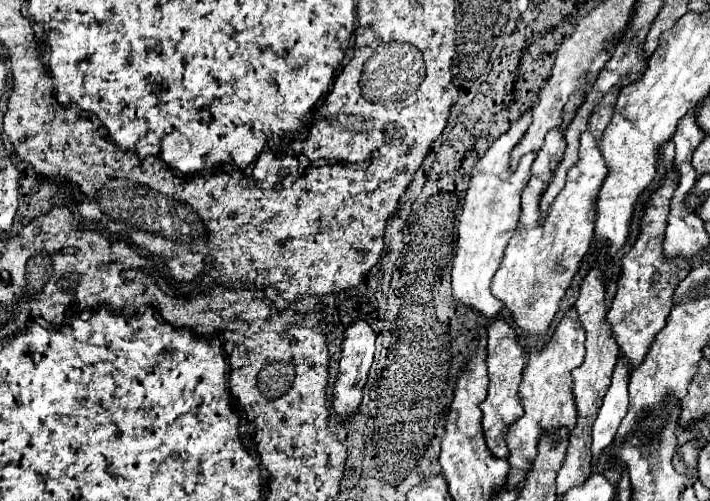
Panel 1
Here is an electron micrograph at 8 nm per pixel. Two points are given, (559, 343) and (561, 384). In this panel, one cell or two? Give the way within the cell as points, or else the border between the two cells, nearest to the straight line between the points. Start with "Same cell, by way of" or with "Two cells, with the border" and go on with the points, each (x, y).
Same cell, by way of (553, 364)

